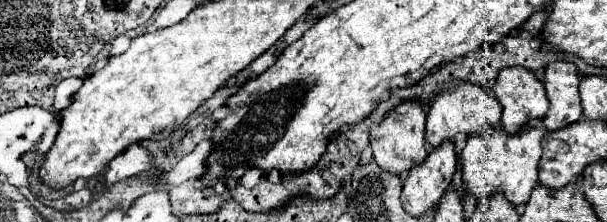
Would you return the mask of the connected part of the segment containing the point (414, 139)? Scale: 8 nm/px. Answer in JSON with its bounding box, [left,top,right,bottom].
[370,101,426,175]

